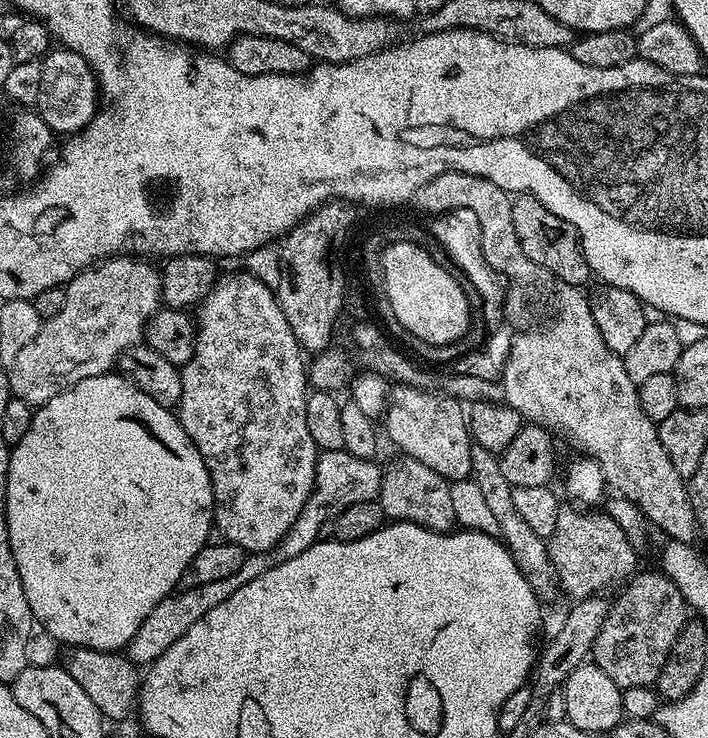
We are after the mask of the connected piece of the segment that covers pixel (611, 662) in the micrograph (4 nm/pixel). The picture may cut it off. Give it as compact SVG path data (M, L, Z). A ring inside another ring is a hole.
M641 571L619 589L620 597L611 601L602 630L598 630L598 638L592 647L591 663L606 670L622 690L655 685L686 623L686 605L678 586L674 586L663 571L655 571Z

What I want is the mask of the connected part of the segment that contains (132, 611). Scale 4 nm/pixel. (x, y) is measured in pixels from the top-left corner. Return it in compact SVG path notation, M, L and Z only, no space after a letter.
M109 374L106 376L86 378L82 382L70 386L62 394L50 398L50 402L39 405L39 407L33 411L30 430L26 430L26 434L22 434L22 438L19 442L11 445L8 454L6 522L8 523L10 550L14 554L14 562L18 566L18 578L22 578L22 590L26 594L26 602L32 611L33 621L35 621L39 627L41 624L54 639L61 640L61 645L64 646L93 648L94 650L102 650L103 652L120 652L121 650L127 649L129 642L134 638L134 634L138 634L138 626L142 626L142 622L146 622L146 614L150 614L150 610L154 610L154 606L158 606L158 602L162 602L165 598L172 595L173 592L177 591L182 574L186 570L186 566L190 566L190 561L194 559L194 554L198 554L198 550L204 548L207 542L207 534L210 533L210 530L214 525L214 517L212 515L213 510L214 494L212 493L212 479L206 470L206 462L202 462L202 454L198 454L194 442L190 442L186 430L179 422L177 413L173 411L173 409L164 408L158 402L154 402L154 398L150 398L150 394L138 390L138 386L131 384L130 381L128 381L128 377L123 374Z

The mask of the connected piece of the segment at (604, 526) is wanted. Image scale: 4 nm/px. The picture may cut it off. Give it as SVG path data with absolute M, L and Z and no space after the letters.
M568 507L558 514L558 526L554 526L554 534L546 540L548 557L550 562L554 562L557 585L563 591L565 588L573 601L598 596L607 593L607 588L623 585L637 571L638 552L627 541L621 526L604 510Z

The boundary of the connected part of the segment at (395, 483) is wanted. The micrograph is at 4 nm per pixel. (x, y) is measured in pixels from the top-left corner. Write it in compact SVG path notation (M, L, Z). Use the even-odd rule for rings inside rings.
M400 454L395 457L397 460L393 462L392 469L384 472L384 477L380 483L380 494L378 503L382 506L385 517L392 522L403 522L405 524L417 524L426 530L434 530L435 532L451 532L457 527L454 518L454 505L450 499L450 483L442 478L442 474L434 474L434 470L430 470L430 466L422 466L422 462L418 462L414 458Z

